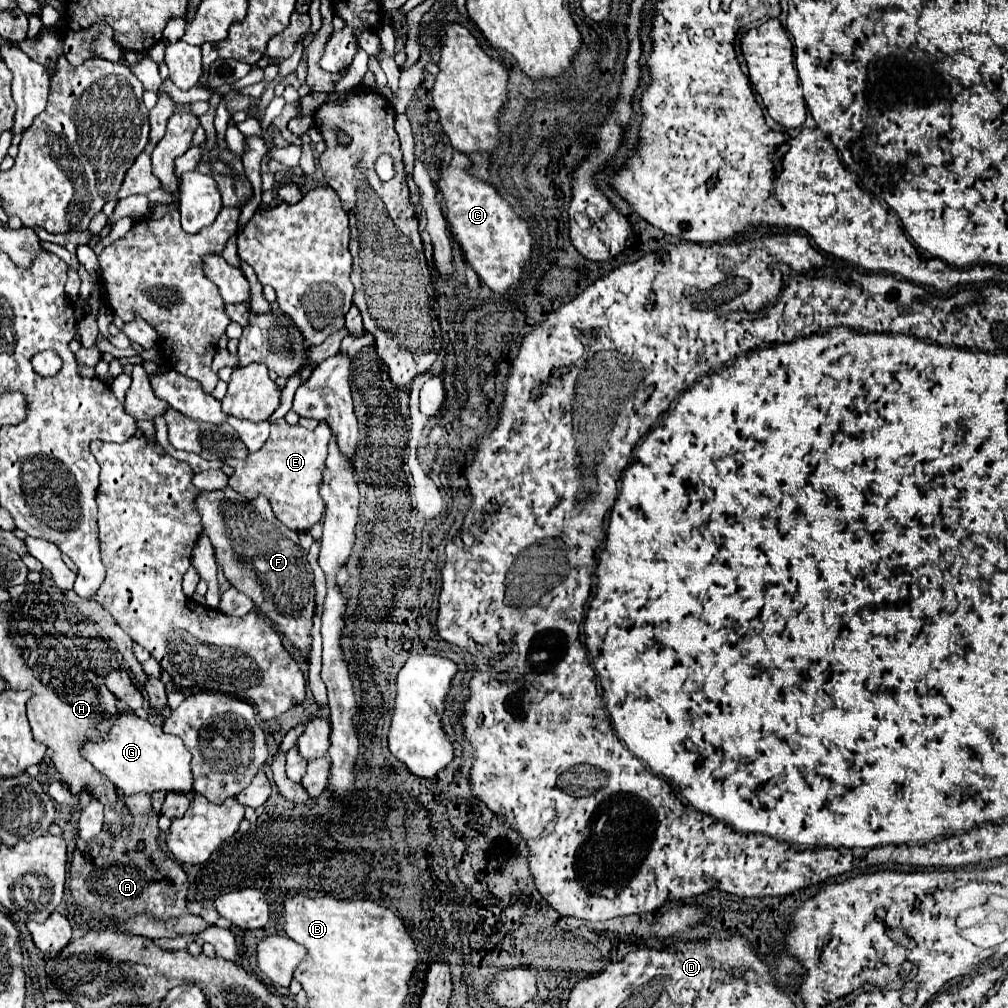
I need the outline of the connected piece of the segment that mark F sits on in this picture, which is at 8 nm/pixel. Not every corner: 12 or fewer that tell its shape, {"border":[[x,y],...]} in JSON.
{"border":[[265,497],[197,499],[227,581],[307,655],[315,585]]}

